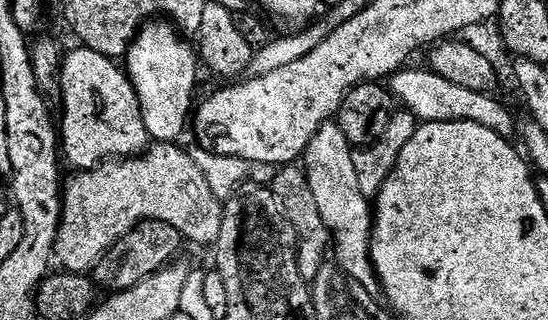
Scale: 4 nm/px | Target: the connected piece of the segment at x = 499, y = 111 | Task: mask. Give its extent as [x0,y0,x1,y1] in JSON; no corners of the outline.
[388,67,515,138]

